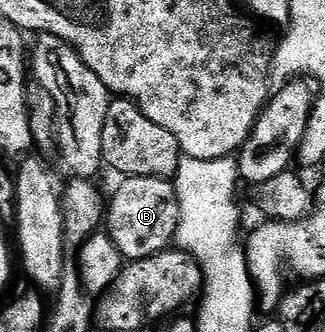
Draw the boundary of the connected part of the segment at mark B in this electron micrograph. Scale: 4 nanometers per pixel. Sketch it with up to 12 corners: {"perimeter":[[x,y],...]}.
{"perimeter":[[124,177],[105,230],[124,259],[175,242],[171,178]]}

